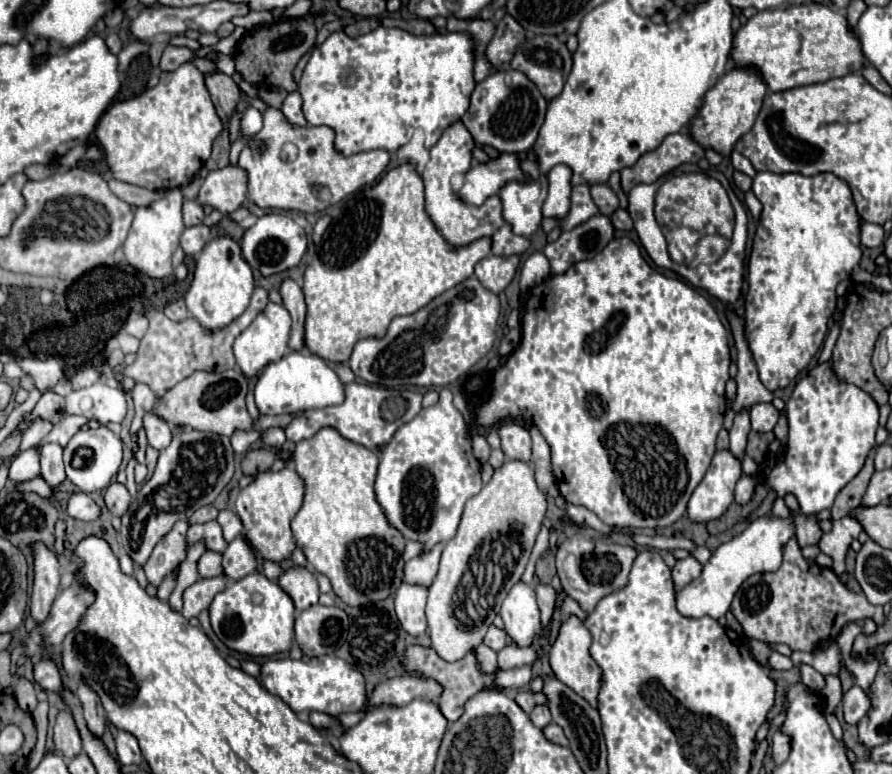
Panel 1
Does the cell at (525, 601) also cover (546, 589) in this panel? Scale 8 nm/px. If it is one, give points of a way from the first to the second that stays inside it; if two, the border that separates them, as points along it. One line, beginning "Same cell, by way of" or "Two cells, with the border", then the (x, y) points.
Two cells, with the border (533, 585), (535, 589), (537, 604), (539, 605), (539, 610), (541, 613), (541, 620), (545, 626)

